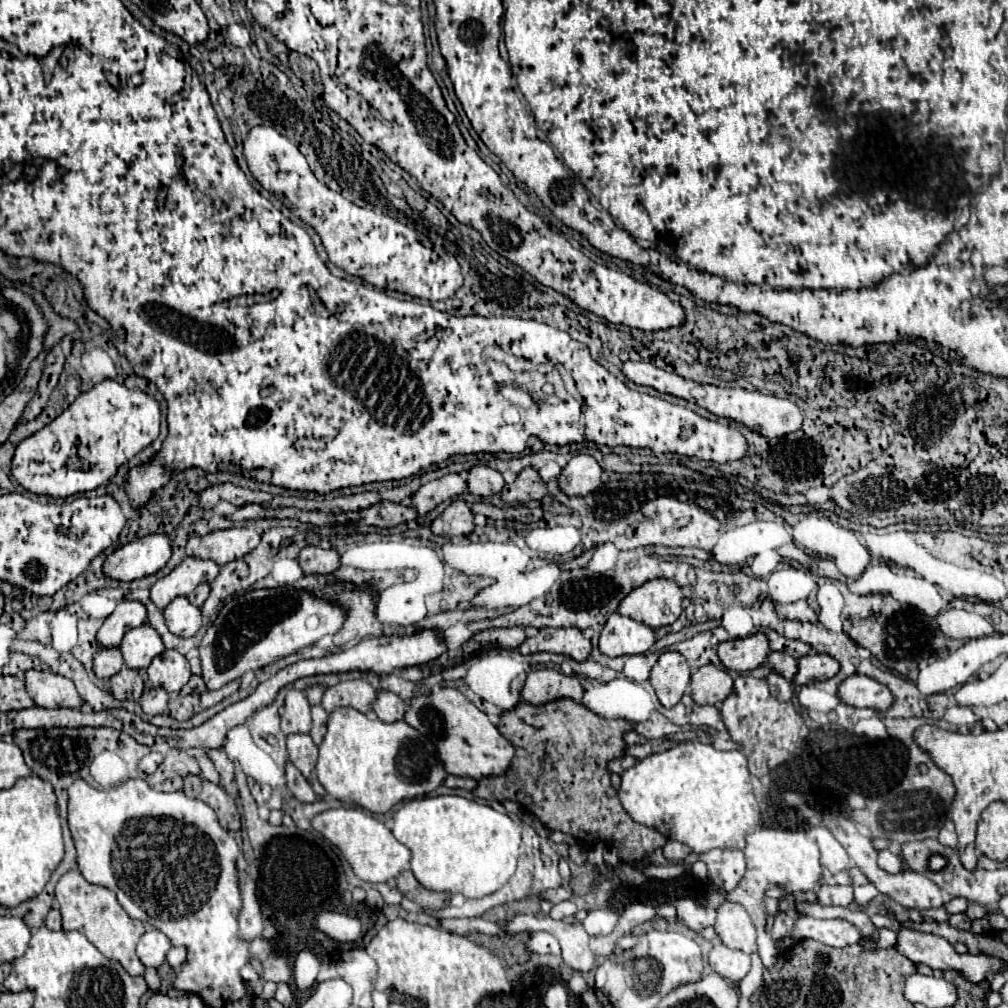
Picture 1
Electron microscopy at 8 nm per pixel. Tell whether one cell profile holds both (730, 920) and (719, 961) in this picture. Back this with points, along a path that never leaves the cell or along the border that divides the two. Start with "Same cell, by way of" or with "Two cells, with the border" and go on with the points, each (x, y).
Two cells, with the border (718, 940), (722, 941), (726, 946), (729, 946), (730, 948), (737, 948), (738, 950), (742, 950), (742, 952), (746, 952), (746, 954), (751, 955)

